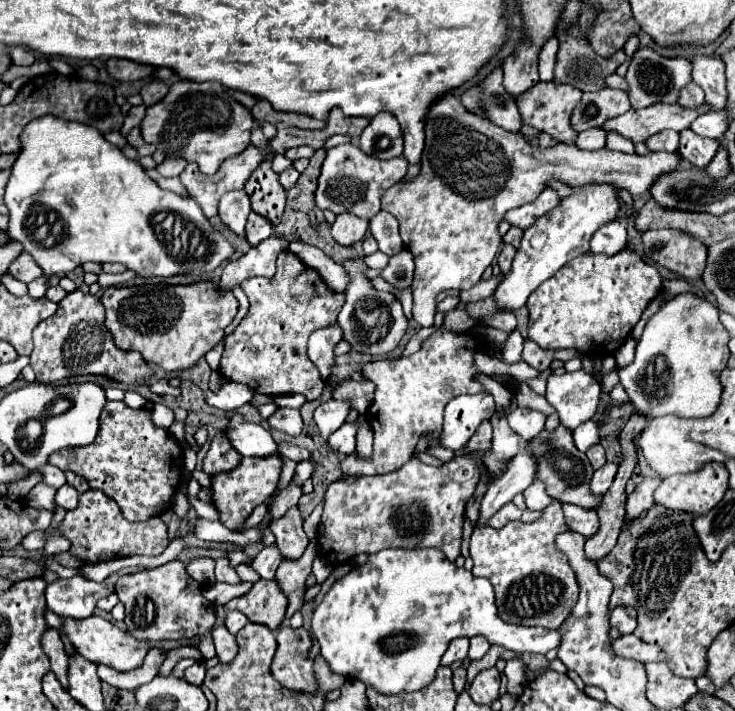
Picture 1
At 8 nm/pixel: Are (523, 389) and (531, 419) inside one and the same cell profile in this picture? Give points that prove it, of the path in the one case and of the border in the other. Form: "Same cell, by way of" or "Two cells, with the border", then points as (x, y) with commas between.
Two cells, with the border (518, 406), (522, 408), (534, 408), (546, 416)

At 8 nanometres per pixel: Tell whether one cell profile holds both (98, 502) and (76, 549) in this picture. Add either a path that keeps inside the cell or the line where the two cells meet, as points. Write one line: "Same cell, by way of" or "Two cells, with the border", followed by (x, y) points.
Same cell, by way of (93, 511), (84, 511)

